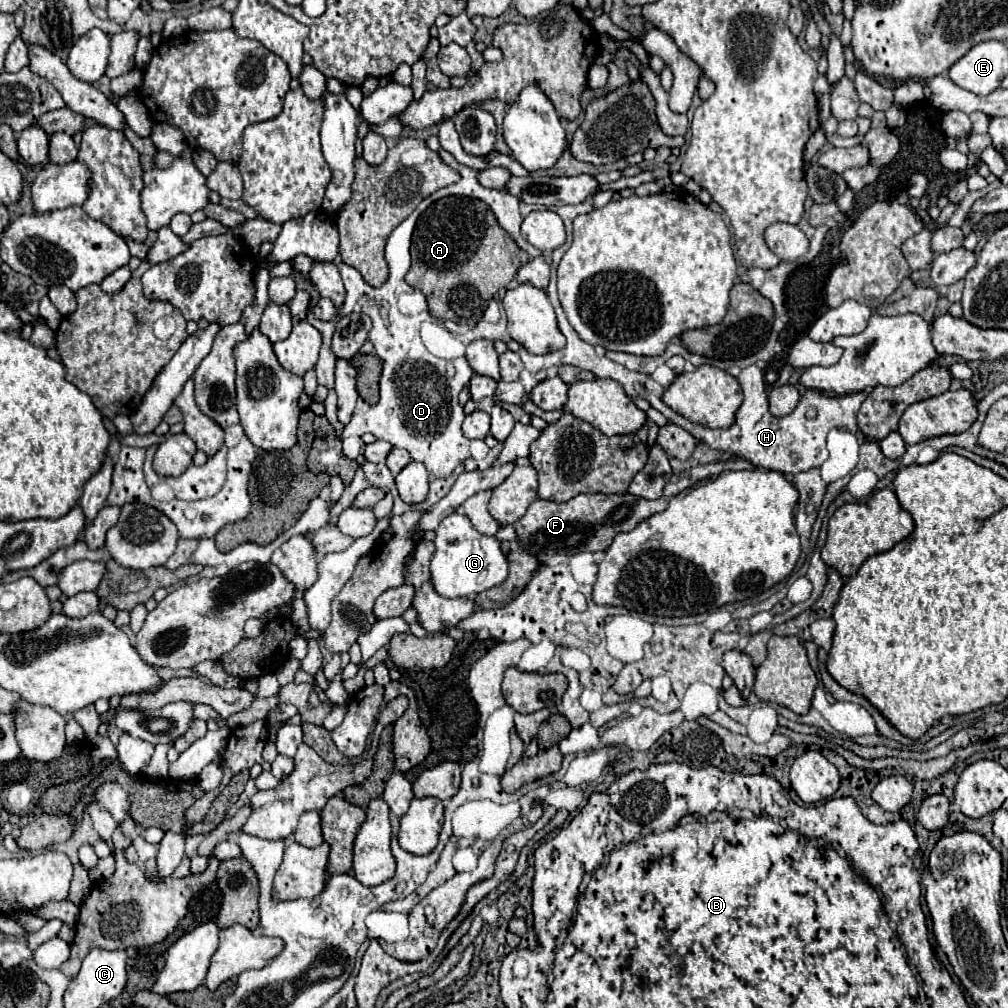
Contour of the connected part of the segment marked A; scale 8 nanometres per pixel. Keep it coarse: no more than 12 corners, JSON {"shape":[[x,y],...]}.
{"shape":[[480,199],[424,203],[406,281],[474,327],[528,253]]}

